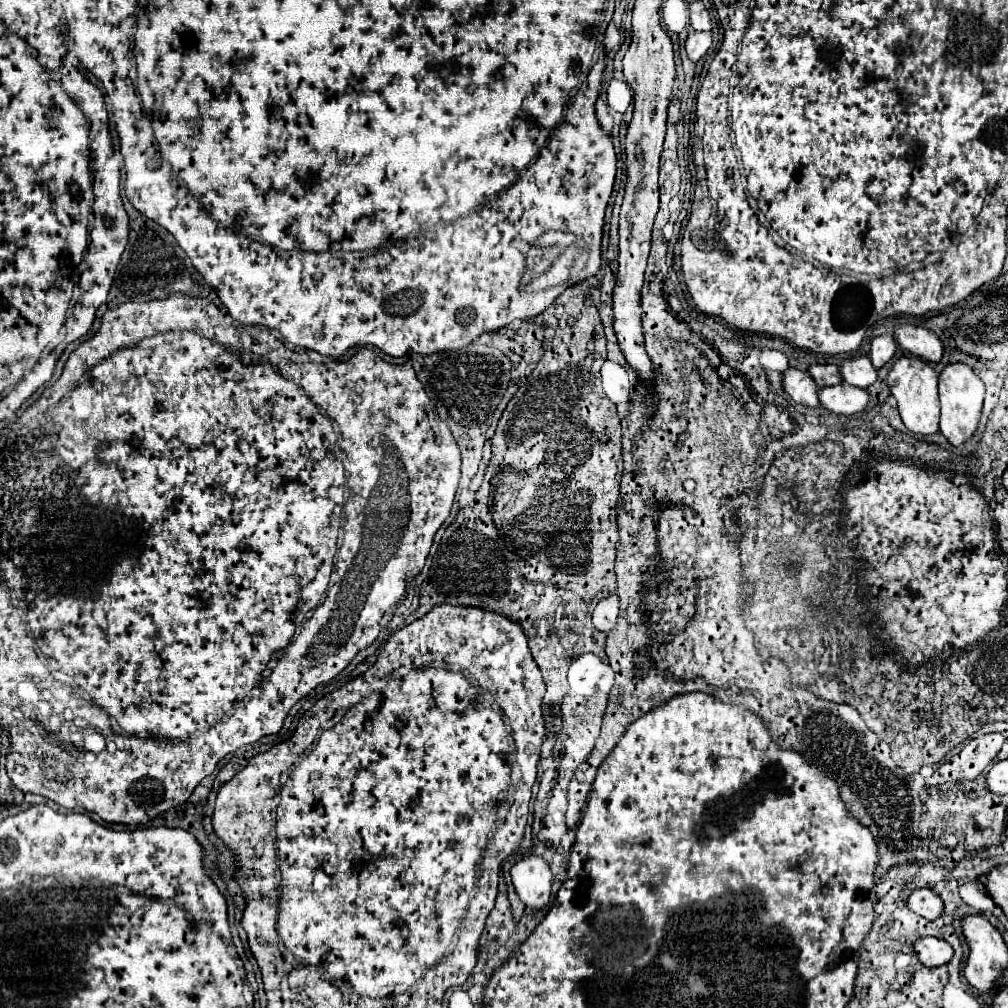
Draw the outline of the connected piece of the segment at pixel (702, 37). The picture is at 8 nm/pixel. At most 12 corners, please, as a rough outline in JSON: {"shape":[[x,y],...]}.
{"shape":[[688,31],[686,55],[698,61],[712,45],[710,31]]}

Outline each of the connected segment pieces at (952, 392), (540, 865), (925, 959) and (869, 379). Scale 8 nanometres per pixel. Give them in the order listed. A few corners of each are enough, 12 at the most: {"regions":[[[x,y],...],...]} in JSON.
{"regions":[[[964,363],[940,373],[940,433],[974,437],[982,379]],[[542,857],[512,865],[512,883],[528,911],[550,903],[552,873]],[[922,937],[914,943],[926,967],[942,967],[954,957],[944,939]],[[868,357],[844,361],[846,383],[862,389],[878,379]]]}

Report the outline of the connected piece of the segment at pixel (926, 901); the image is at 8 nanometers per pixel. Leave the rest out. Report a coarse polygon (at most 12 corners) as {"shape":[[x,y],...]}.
{"shape":[[914,889],[908,905],[928,921],[944,913],[944,903],[932,889]]}

